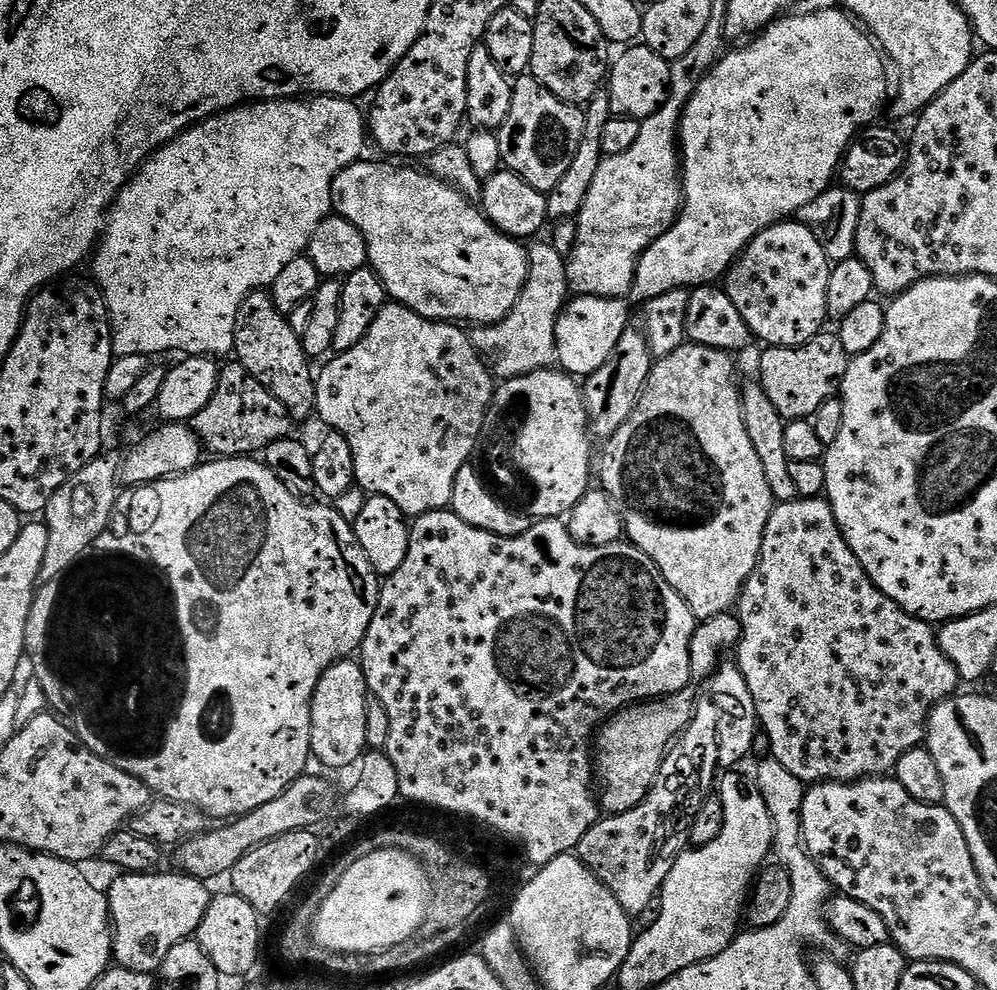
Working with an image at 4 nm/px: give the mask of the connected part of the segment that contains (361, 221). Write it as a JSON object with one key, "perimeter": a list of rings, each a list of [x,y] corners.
{"perimeter":[[[361,158],[355,164],[348,165],[341,170],[333,180],[331,211],[337,216],[346,218],[346,222],[354,222],[354,226],[358,226],[358,230],[362,230],[362,238],[366,238],[368,264],[378,274],[378,278],[382,278],[384,289],[387,290],[389,297],[395,303],[404,304],[427,320],[463,322],[465,325],[472,324],[471,326],[491,326],[505,320],[510,314],[510,310],[514,310],[518,298],[528,285],[528,248],[525,245],[520,245],[523,243],[519,239],[510,237],[504,232],[499,232],[489,222],[483,211],[453,184],[446,183],[445,180],[441,180],[439,176],[434,176],[427,170],[419,172],[416,168],[403,168],[400,165],[403,163],[400,162],[384,163],[388,164],[379,164],[376,160]]]}

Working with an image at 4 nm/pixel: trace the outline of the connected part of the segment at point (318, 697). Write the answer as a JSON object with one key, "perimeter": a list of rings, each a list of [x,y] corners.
{"perimeter":[[[341,658],[322,674],[312,699],[312,754],[328,768],[348,768],[364,756],[366,742],[366,706],[370,699],[368,683],[359,663]]]}

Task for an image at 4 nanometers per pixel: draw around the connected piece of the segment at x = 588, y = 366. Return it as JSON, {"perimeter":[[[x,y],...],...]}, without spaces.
{"perimeter":[[[573,295],[558,314],[556,323],[556,358],[559,367],[573,378],[587,378],[594,370],[606,366],[606,358],[614,354],[618,338],[630,327],[627,299],[607,300],[601,296]]]}

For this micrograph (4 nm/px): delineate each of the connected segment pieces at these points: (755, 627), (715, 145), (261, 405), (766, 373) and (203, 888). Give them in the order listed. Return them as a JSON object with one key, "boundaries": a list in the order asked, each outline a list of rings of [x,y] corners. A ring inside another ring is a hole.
{"boundaries":[[[[797,498],[777,503],[770,514],[770,522],[766,522],[766,534],[762,534],[762,550],[750,578],[740,591],[738,615],[742,634],[740,643],[734,649],[735,663],[740,673],[746,678],[746,686],[750,686],[750,694],[754,698],[756,719],[763,735],[768,738],[771,759],[777,760],[794,778],[805,784],[823,784],[825,782],[851,782],[866,780],[873,776],[891,773],[896,767],[898,758],[910,750],[921,747],[928,735],[928,715],[936,705],[957,695],[962,681],[958,670],[954,670],[954,662],[942,654],[940,644],[936,640],[937,629],[927,620],[919,620],[898,606],[866,574],[862,562],[850,550],[844,540],[842,530],[834,518],[834,510],[824,498]]],[[[836,6],[824,8],[821,12],[808,12],[805,16],[796,15],[785,14],[773,20],[763,32],[748,42],[753,42],[753,44],[748,44],[745,48],[738,49],[737,52],[725,51],[724,55],[716,61],[715,66],[696,83],[694,94],[684,107],[678,133],[680,175],[682,177],[680,214],[670,226],[670,230],[658,237],[640,256],[634,286],[631,290],[631,295],[637,296],[640,302],[665,296],[676,288],[691,290],[702,284],[715,285],[719,281],[716,279],[719,276],[721,279],[727,273],[728,269],[732,267],[732,263],[744,252],[745,246],[754,238],[758,238],[758,234],[762,234],[762,230],[773,228],[776,224],[783,224],[789,218],[795,217],[802,210],[802,206],[814,202],[814,198],[818,198],[818,194],[833,187],[844,159],[844,153],[852,145],[852,139],[864,128],[875,125],[877,123],[876,115],[883,108],[885,111],[886,101],[889,99],[888,76],[884,73],[886,60],[871,35],[849,13]]],[[[239,362],[224,364],[220,369],[218,386],[214,390],[214,398],[198,410],[196,417],[190,421],[190,427],[199,438],[205,449],[212,451],[216,458],[229,456],[252,456],[263,453],[270,446],[270,442],[281,440],[293,431],[294,421],[291,414],[258,382],[258,378],[251,376]]],[[[831,330],[821,332],[800,348],[768,346],[763,350],[758,383],[770,394],[770,402],[778,406],[778,414],[782,414],[785,421],[811,418],[822,402],[833,399],[840,391],[850,359],[846,350],[842,350],[839,335]]],[[[161,870],[153,871],[151,874],[120,874],[117,875],[117,880],[113,882],[109,888],[106,888],[108,897],[108,913],[112,915],[112,954],[115,963],[126,970],[134,970],[135,972],[146,972],[149,974],[159,973],[162,962],[166,962],[166,954],[170,954],[170,950],[174,950],[174,946],[178,946],[178,942],[195,937],[198,926],[202,922],[202,918],[208,909],[208,901],[210,899],[209,885],[205,881],[198,880],[194,876],[187,874],[179,874],[175,876],[172,872],[160,872]]]]}

